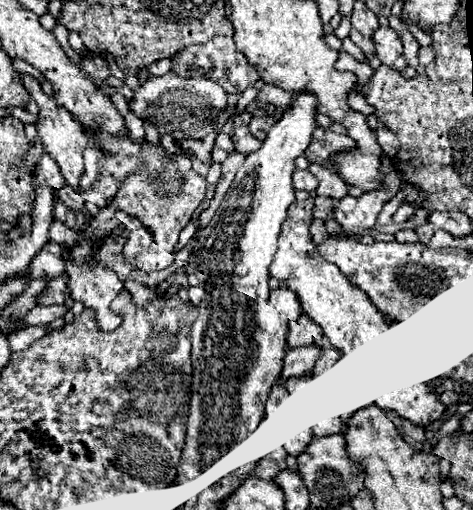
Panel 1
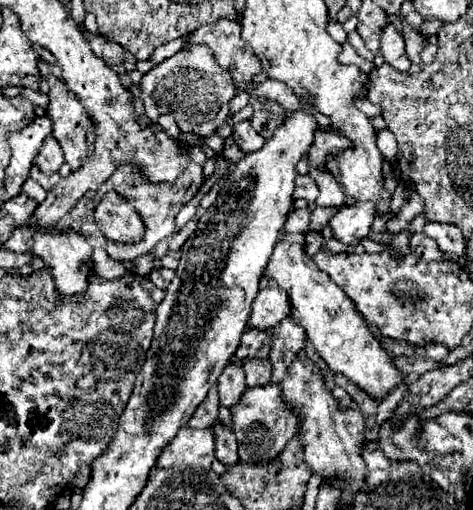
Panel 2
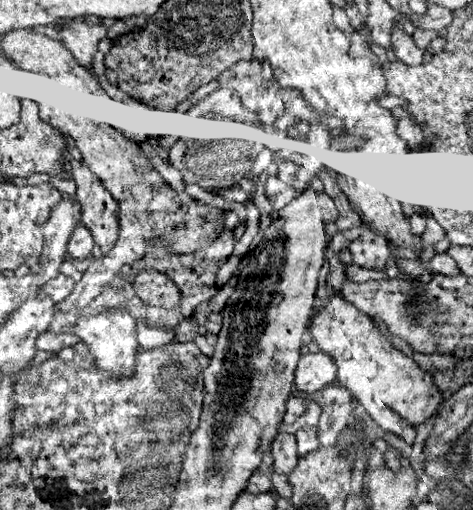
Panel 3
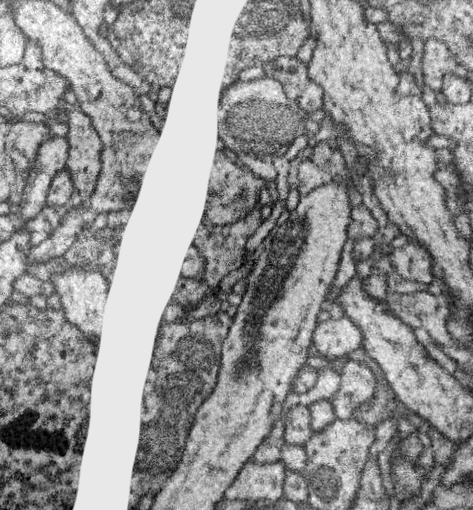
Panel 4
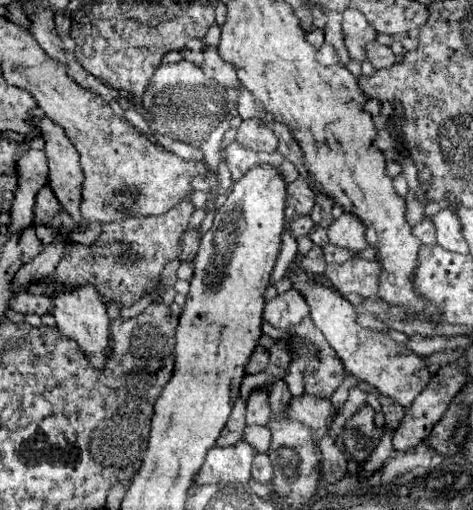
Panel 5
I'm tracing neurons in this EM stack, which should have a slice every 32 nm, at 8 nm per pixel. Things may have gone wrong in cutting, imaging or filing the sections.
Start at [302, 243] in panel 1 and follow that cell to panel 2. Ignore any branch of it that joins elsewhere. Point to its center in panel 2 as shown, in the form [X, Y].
[333, 326]

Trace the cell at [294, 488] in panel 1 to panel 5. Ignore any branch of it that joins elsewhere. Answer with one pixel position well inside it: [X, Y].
[263, 472]

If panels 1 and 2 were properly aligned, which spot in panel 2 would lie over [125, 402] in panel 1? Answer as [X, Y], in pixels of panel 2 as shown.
[80, 365]

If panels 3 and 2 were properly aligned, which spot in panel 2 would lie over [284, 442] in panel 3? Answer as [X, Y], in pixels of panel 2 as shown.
[233, 377]

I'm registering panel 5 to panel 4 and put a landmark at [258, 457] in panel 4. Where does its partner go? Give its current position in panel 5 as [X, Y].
[223, 440]

